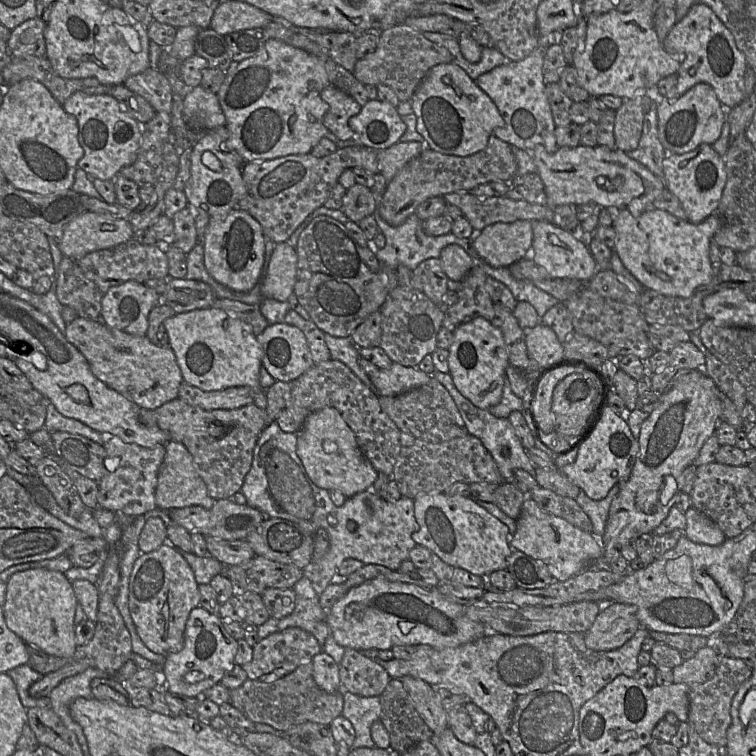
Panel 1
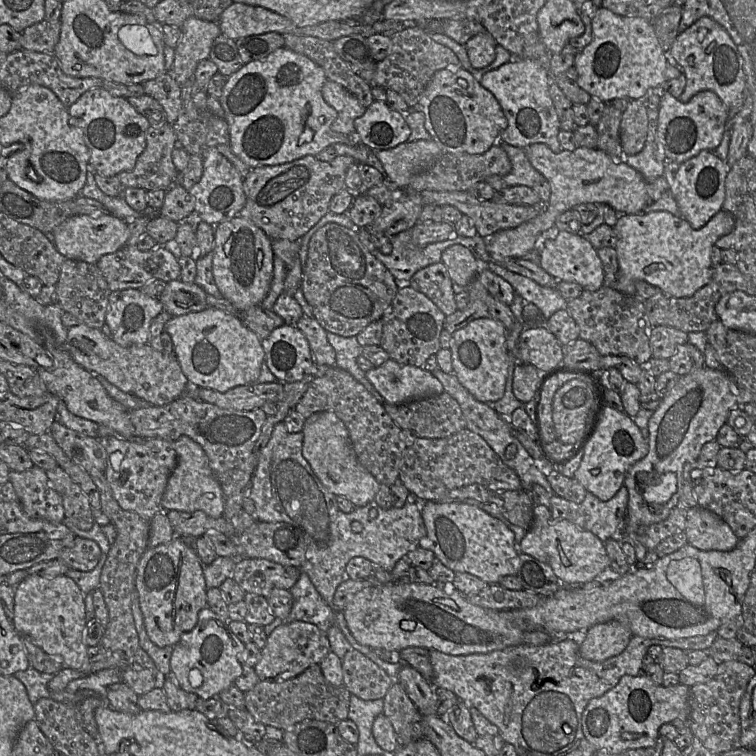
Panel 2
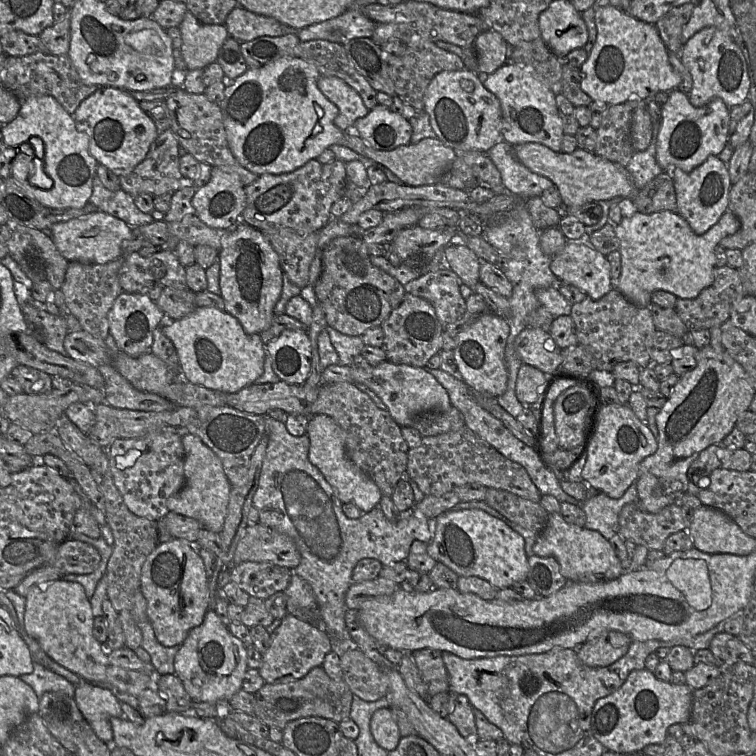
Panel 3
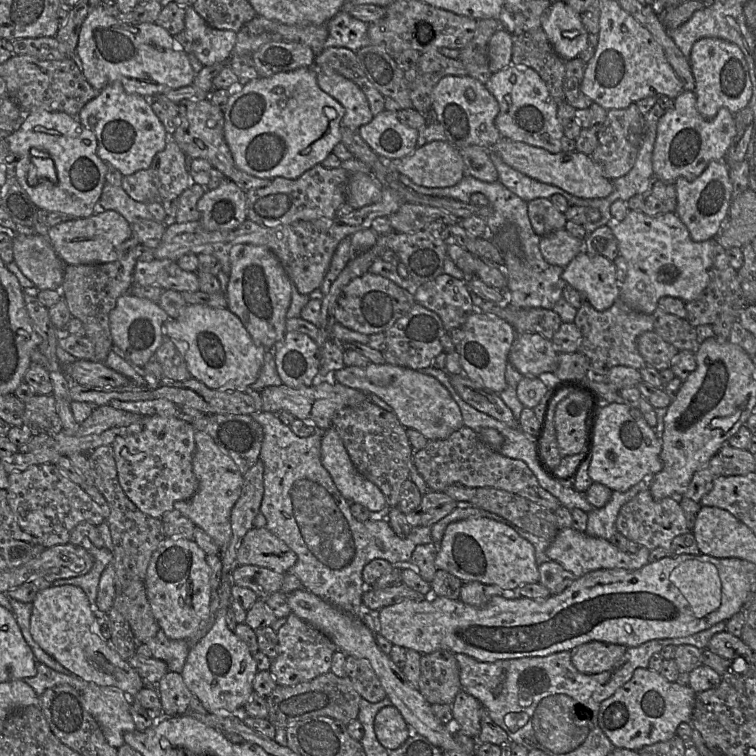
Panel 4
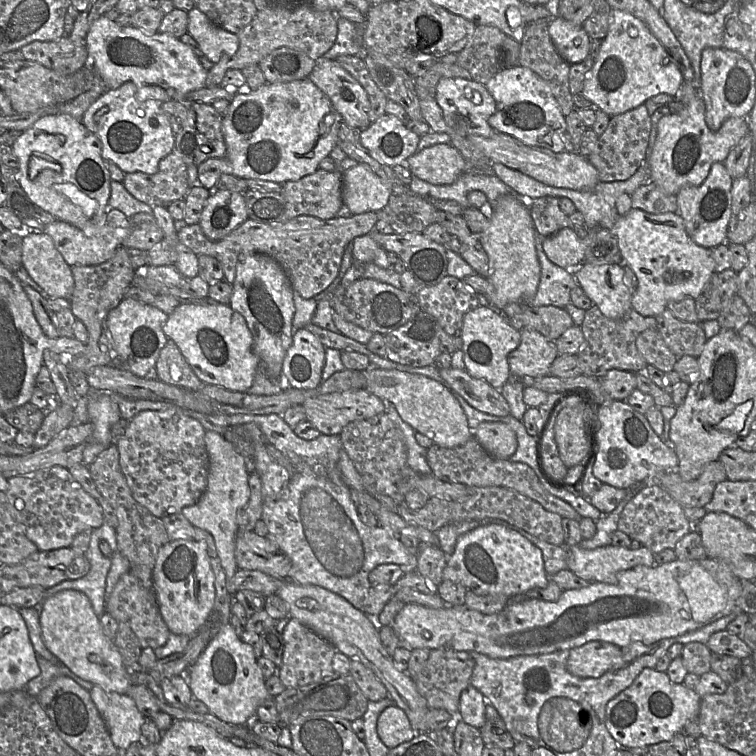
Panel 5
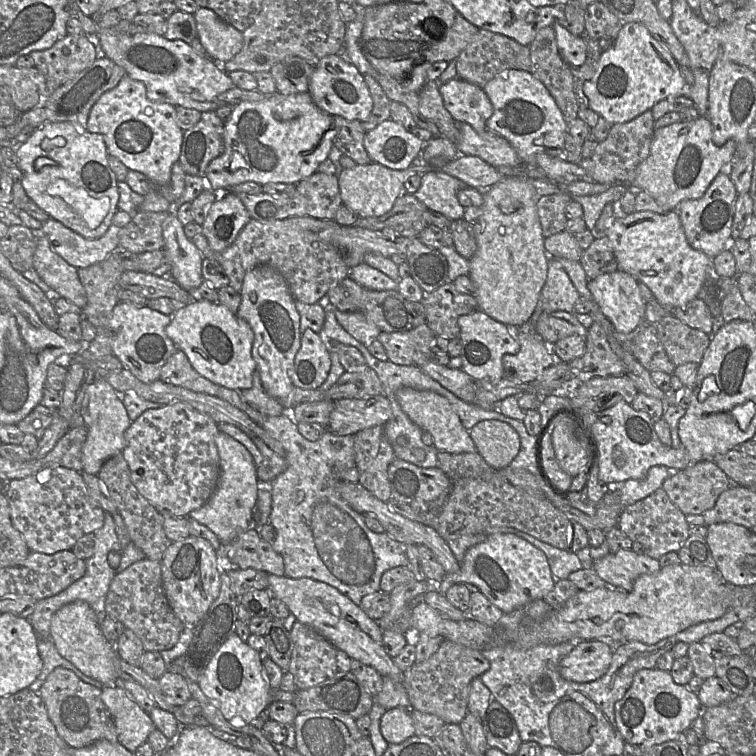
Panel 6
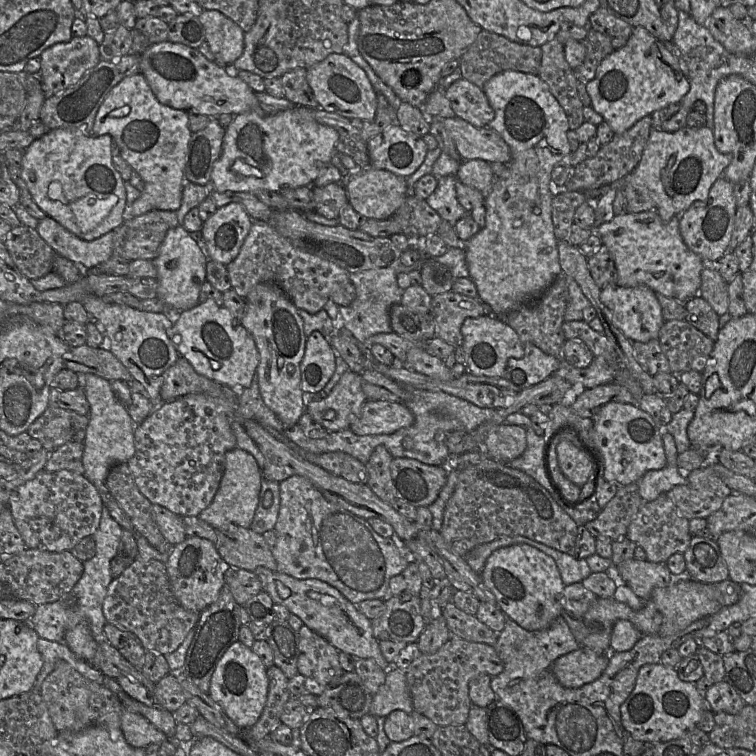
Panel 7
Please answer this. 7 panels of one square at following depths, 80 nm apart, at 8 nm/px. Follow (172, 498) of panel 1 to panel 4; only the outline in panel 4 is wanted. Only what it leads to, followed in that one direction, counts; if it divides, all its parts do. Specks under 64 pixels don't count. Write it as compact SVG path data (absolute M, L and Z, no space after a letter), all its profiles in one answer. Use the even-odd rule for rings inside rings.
M196 430L194 438L192 468L198 481L198 489L191 498L176 501L174 509L189 518L195 526L203 529L222 548L228 545L231 539L230 515L241 494L243 475L232 458L221 451L210 435L202 430Z

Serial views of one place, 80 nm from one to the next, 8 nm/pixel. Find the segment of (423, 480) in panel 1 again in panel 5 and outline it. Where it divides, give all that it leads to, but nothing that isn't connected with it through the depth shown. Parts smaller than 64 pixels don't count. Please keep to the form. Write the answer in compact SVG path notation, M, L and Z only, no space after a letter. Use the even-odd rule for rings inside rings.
M474 436L465 444L454 448L444 448L433 444L427 448L426 461L431 469L431 474L441 480L458 482L467 487L507 487L535 500L546 510L557 513L563 518L578 521L582 518L569 503L546 491L539 477L529 465L509 459L497 459L491 456Z

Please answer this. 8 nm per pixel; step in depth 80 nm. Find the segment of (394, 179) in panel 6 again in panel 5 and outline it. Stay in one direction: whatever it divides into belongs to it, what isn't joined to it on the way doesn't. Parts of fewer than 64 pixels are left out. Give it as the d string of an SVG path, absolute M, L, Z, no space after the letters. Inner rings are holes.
M365 164L342 173L343 203L352 214L378 212L387 205L391 195L391 190Z

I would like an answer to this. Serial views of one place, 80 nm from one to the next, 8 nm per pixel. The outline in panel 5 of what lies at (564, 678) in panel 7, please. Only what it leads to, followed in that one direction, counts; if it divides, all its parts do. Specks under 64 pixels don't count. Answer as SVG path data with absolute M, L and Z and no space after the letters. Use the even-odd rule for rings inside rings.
M589 641L570 650L567 670L580 678L599 678L619 660L622 649L604 641Z

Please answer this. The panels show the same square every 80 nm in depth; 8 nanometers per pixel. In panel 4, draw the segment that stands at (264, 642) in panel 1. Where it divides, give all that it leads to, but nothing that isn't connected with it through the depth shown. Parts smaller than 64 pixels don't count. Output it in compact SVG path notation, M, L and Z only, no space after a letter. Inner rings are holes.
M293 612L286 617L286 623L276 632L278 637L277 655L272 660L269 672L277 686L291 686L310 681L330 672L336 645L319 630L306 623Z

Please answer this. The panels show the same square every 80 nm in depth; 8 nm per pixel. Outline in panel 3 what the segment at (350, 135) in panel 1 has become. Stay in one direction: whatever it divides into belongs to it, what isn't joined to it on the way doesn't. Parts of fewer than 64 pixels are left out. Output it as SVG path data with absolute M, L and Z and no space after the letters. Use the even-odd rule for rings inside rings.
M321 75L318 88L330 102L337 106L339 113L334 124L341 130L352 130L355 121L369 112L360 95L338 77Z

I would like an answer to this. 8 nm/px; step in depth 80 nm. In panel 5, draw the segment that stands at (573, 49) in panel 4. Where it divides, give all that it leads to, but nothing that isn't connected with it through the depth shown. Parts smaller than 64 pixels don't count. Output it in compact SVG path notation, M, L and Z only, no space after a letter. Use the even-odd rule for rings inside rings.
M557 15L550 21L548 30L556 50L569 64L579 63L589 55L590 38L581 25Z

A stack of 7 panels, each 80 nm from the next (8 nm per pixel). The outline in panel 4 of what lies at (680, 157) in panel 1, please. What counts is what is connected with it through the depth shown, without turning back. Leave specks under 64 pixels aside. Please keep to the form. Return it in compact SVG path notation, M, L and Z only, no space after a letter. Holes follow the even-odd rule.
M712 160L703 173L693 181L679 177L674 182L677 193L676 214L689 230L696 242L714 239L728 220L732 202L732 182L729 167L723 161Z

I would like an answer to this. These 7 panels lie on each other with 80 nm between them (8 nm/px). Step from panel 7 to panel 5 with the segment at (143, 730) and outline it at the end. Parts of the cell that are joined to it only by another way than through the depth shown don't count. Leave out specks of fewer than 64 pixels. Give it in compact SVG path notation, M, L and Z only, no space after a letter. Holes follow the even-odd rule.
M96 685L89 690L89 693L107 726L114 746L121 752L128 749L131 744L139 743L142 737L141 727L146 717L137 709L135 702L130 696L127 694L107 691Z

